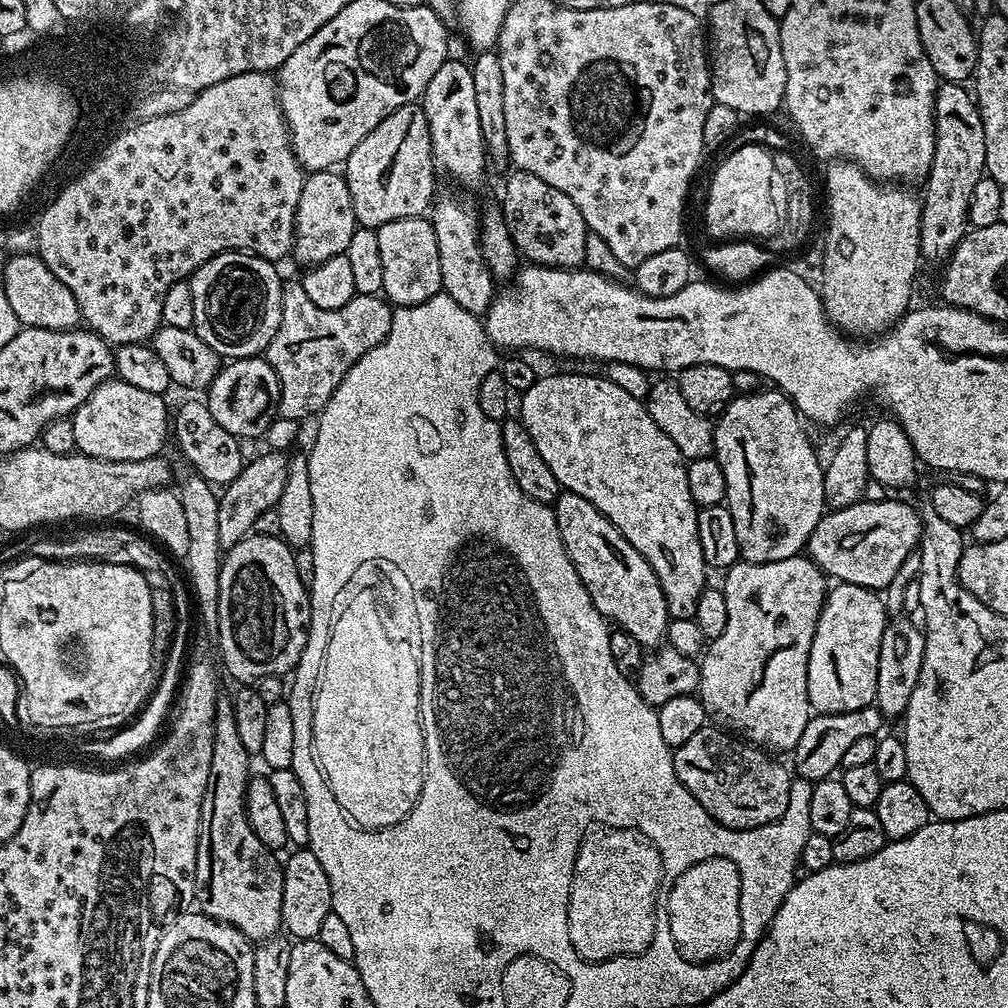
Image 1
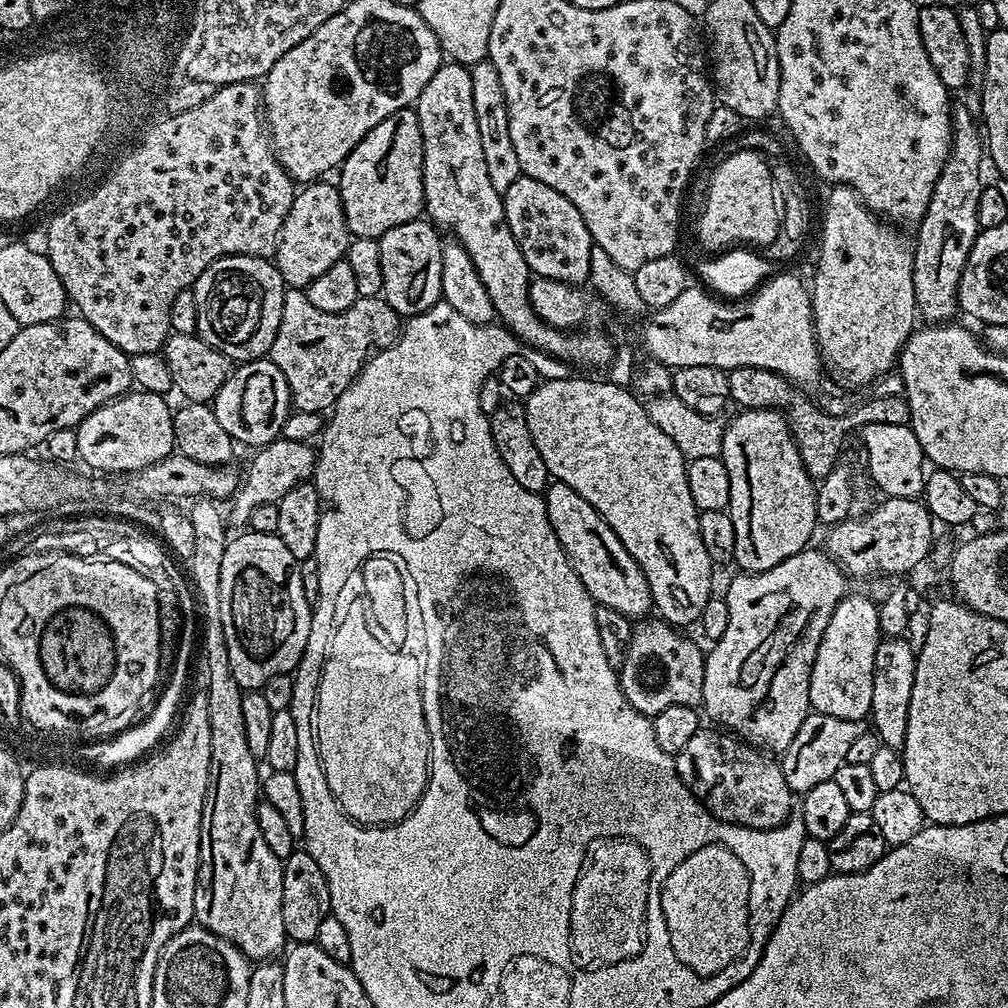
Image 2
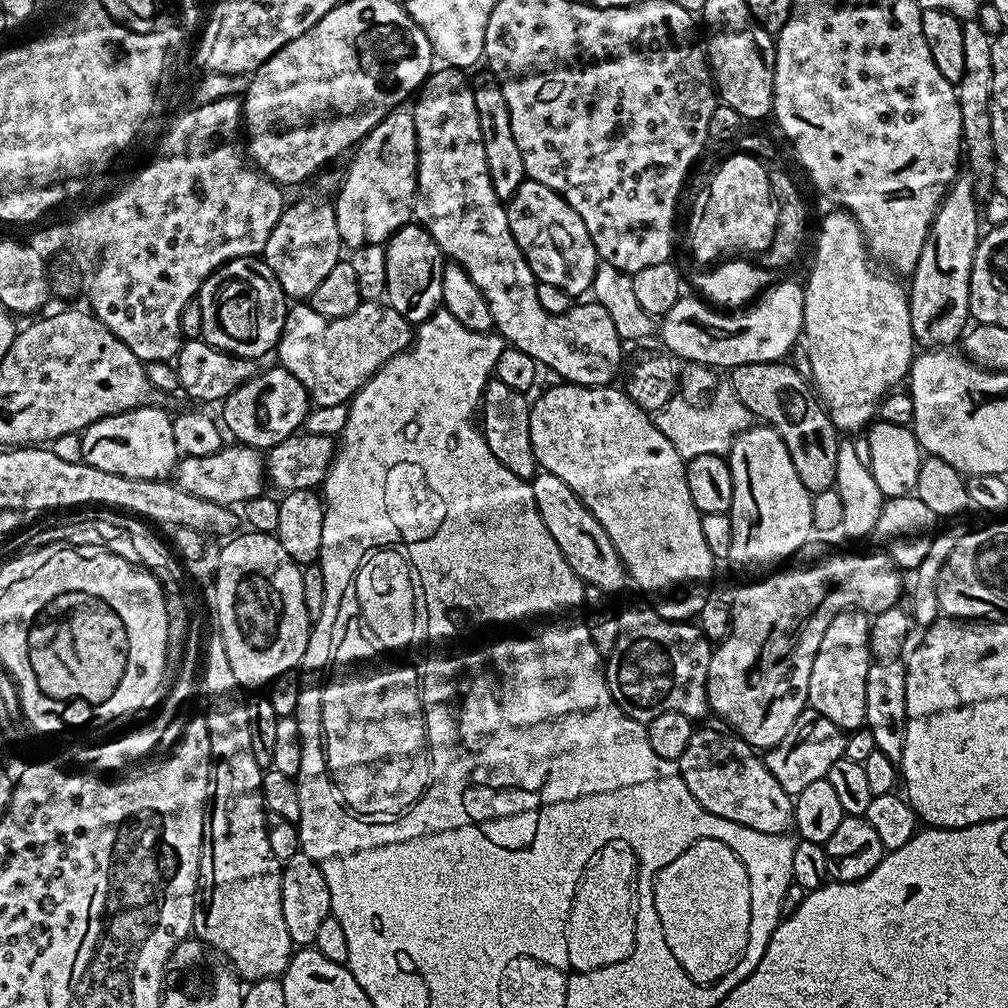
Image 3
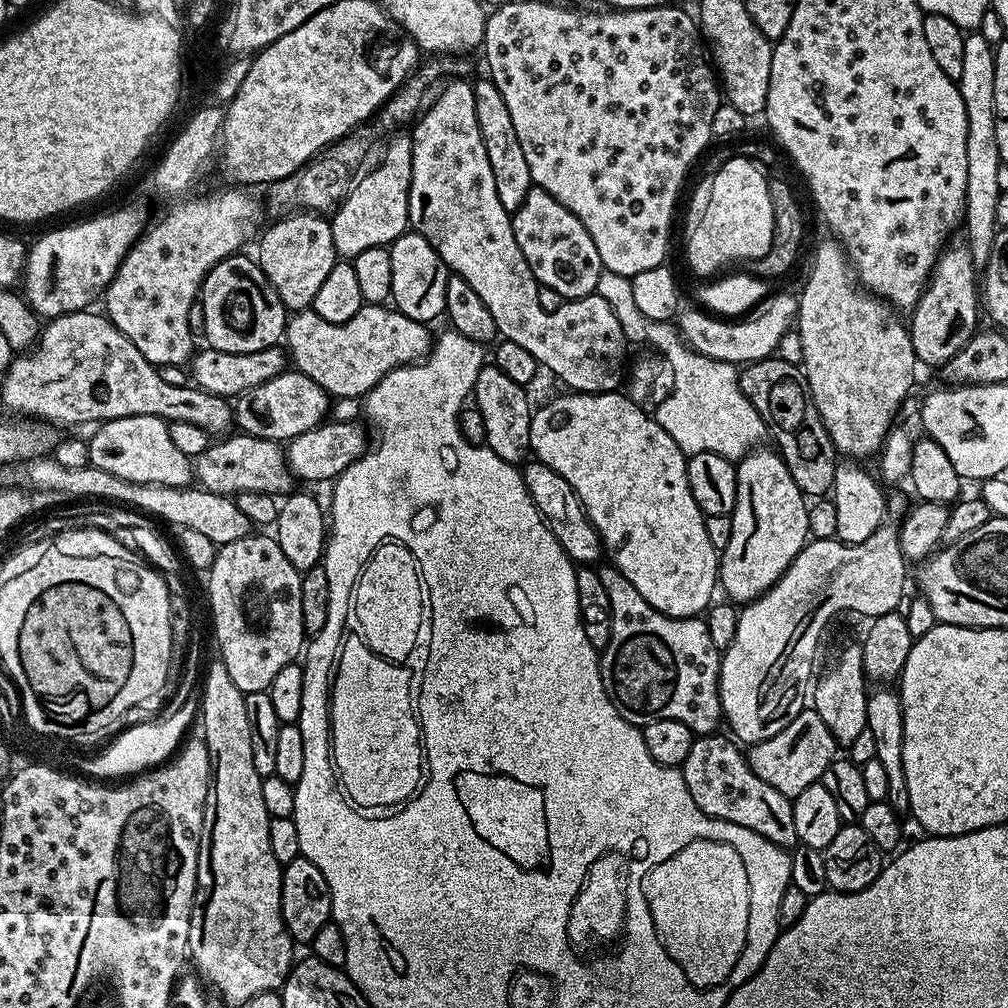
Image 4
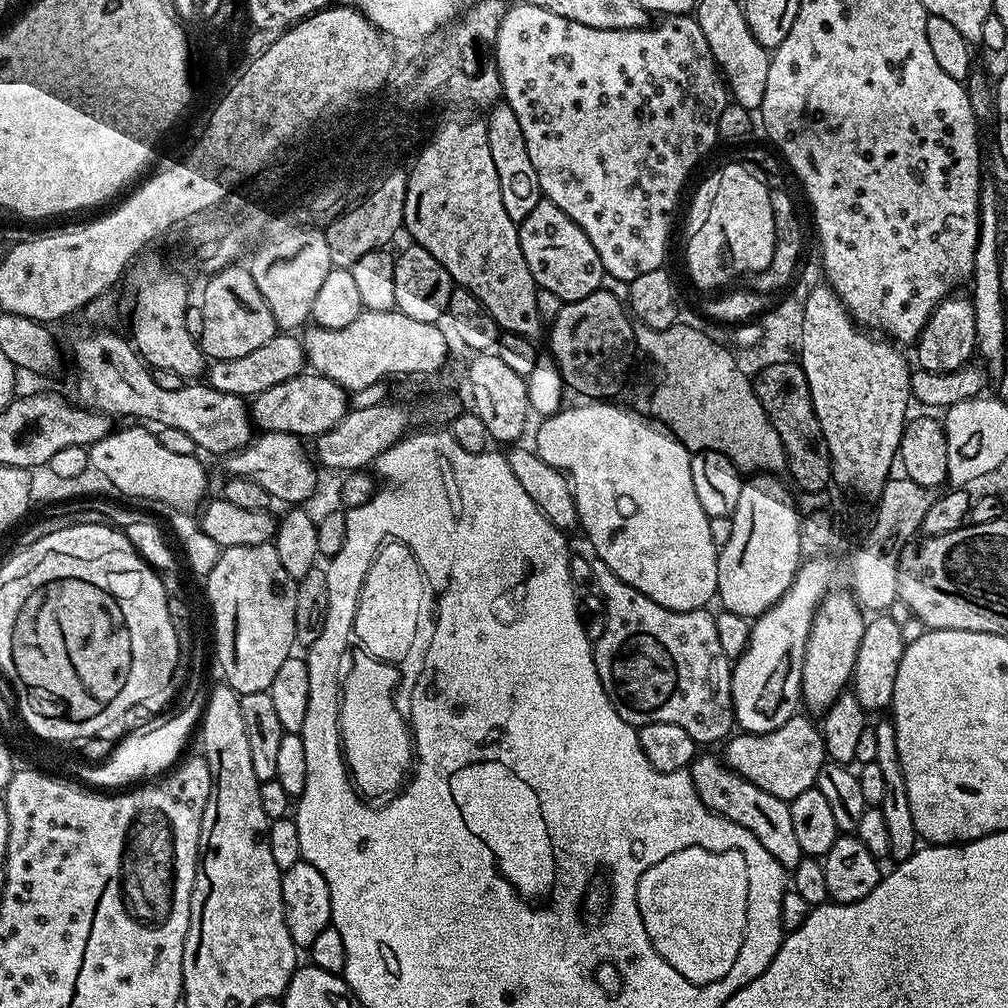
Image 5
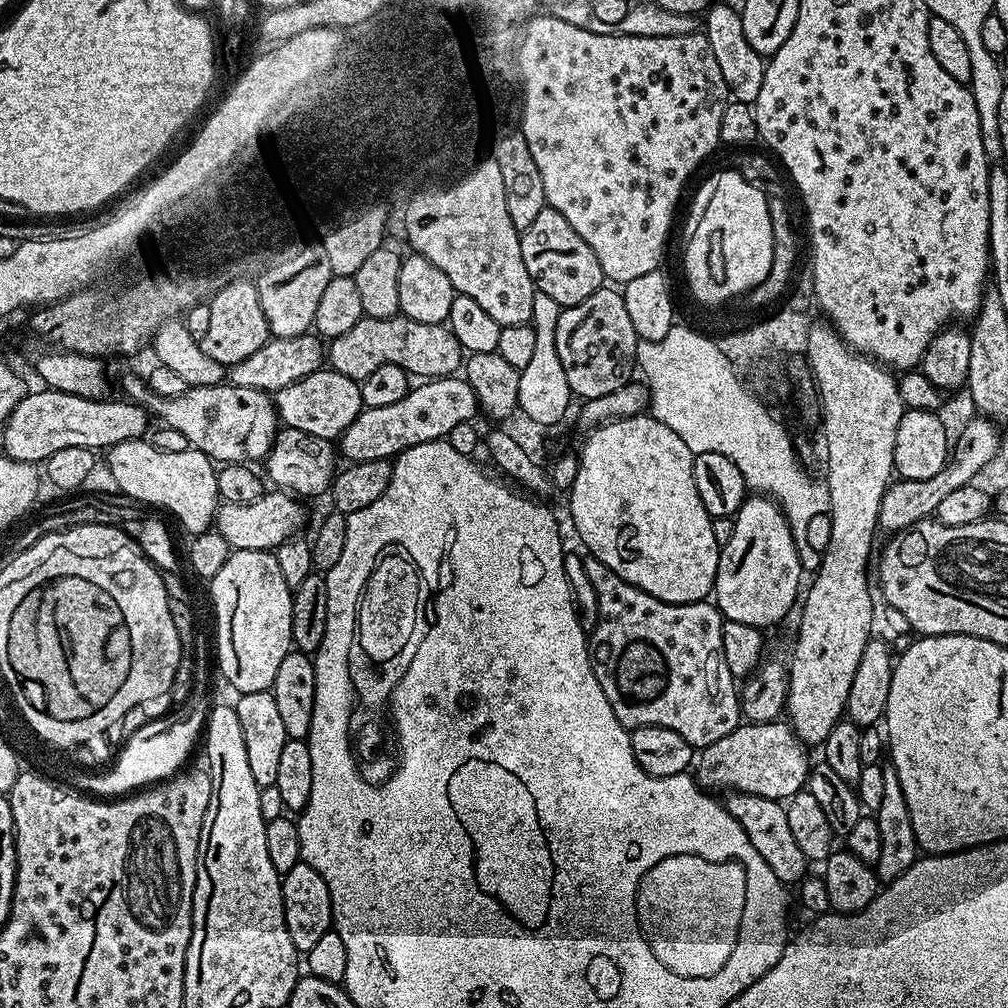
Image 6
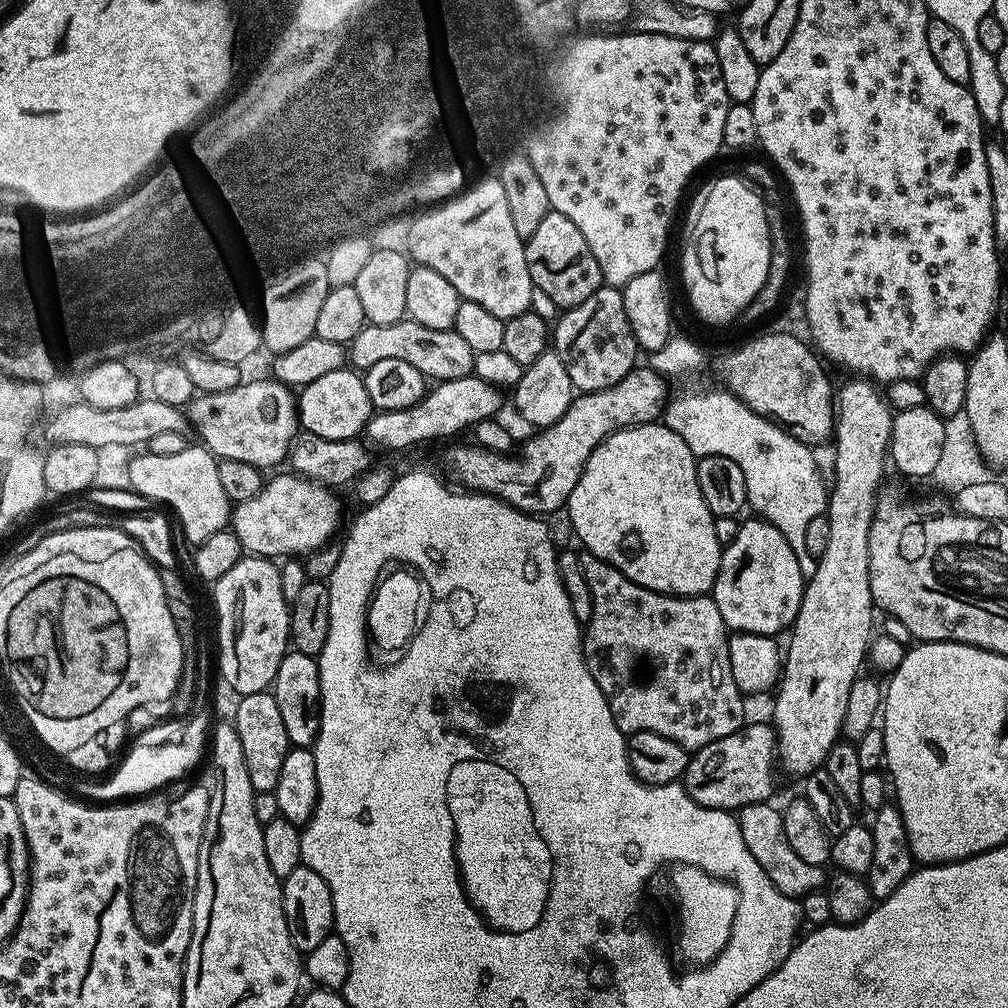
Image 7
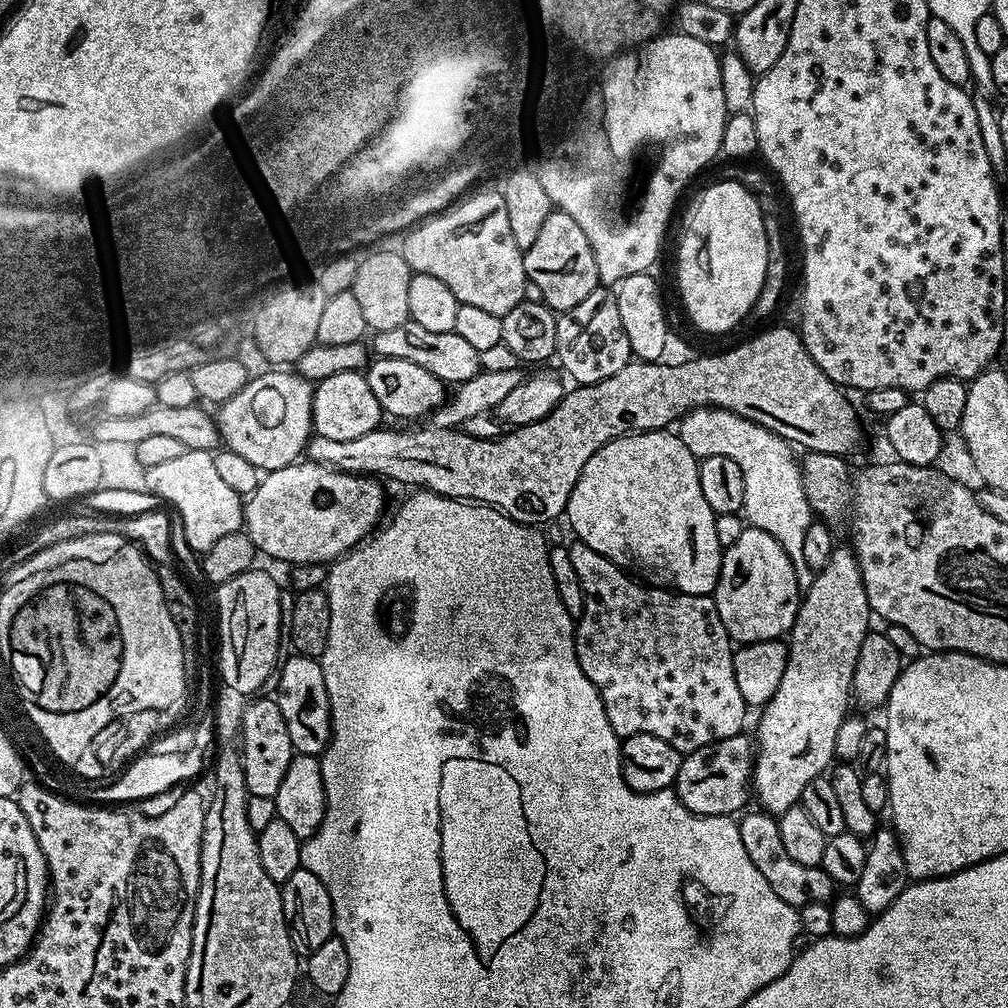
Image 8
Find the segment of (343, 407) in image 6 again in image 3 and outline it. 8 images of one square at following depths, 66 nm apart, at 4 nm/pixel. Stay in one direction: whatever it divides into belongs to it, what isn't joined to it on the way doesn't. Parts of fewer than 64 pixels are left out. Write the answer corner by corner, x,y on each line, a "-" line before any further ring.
273,366
265,372
264,369
257,371
256,375
242,382
242,386
234,390
234,394
223,400
223,408
222,424
233,441
267,450
278,446
278,442
297,435
303,429
304,420
310,411
310,401
306,386
302,386
302,382
294,378
294,374

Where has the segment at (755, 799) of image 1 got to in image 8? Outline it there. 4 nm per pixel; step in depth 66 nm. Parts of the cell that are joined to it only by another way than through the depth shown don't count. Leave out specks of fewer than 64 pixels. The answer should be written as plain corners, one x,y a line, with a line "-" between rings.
763,810
755,811
745,811
739,817
742,846
746,846
746,854
750,854
750,862
754,862
754,866
758,866
762,878
766,878
766,882
770,882
770,890
774,890
774,894
778,894
778,898
782,898
782,902
797,909
800,909
803,904
810,903
811,900
819,904
829,903
838,888
830,878
830,874
826,874
824,868
811,868
794,862
794,858
790,858
790,854
786,854
786,849
782,846
782,838
778,834
777,817

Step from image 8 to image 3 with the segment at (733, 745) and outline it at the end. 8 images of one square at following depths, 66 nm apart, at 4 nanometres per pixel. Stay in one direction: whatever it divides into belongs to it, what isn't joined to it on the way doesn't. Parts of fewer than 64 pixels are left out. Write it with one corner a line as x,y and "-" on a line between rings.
806,707
798,714
789,733
777,745
767,749
763,761
770,774
778,778
778,786
782,786
788,796
795,798
802,794
802,790
806,790
806,786
825,779
834,762
844,759
847,741
848,737
843,728
834,726
834,722
818,714
818,710

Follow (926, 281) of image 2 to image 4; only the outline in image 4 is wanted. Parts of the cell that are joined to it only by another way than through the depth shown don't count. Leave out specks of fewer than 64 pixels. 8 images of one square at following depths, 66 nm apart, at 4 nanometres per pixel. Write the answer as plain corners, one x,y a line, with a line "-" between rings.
964,244
949,245
936,260
928,285
911,311
912,318
908,320
911,345
914,346
917,361
921,365
943,367
976,334
978,314
978,272
974,269
971,252

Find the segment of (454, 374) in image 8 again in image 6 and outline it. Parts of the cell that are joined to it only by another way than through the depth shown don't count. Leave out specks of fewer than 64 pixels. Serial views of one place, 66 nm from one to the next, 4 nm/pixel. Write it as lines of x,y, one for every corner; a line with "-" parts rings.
403,314
390,318
365,316
358,322
358,326
346,330
346,334
331,337
326,348
326,360
331,371
346,374
346,378
357,382
364,381
386,363
400,367
412,378
450,376
461,371
465,359
466,353
460,347
458,338
454,338
452,331
444,324
414,322

